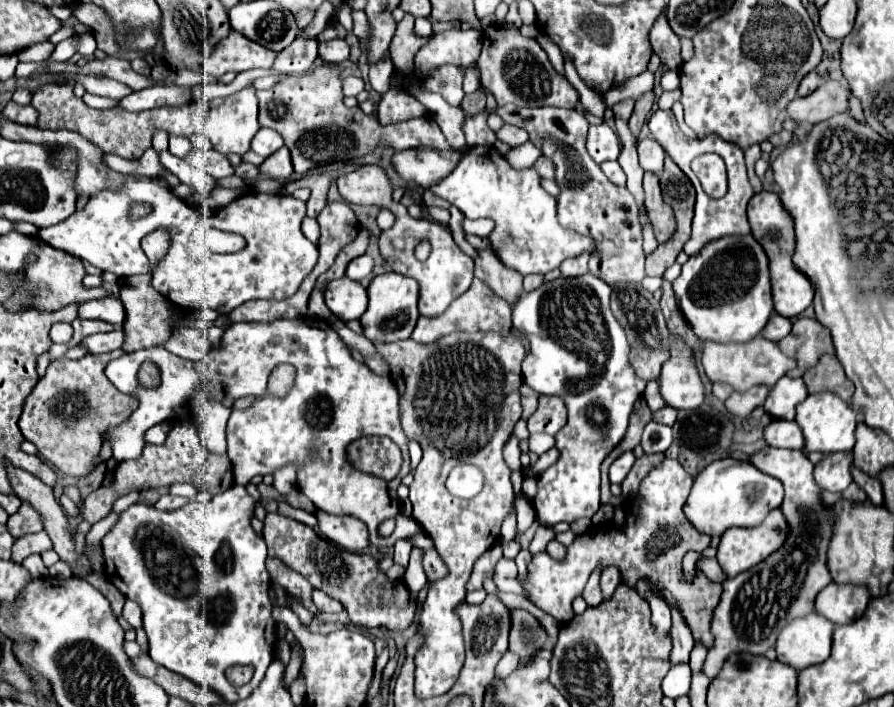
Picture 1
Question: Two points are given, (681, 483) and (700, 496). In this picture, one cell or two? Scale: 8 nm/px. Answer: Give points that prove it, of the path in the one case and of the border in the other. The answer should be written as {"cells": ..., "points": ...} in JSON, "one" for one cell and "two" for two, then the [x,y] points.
{"cells":"two","points":[[694,479],[693,487],[684,505],[684,511],[687,518],[689,518],[699,532],[711,537]]}

